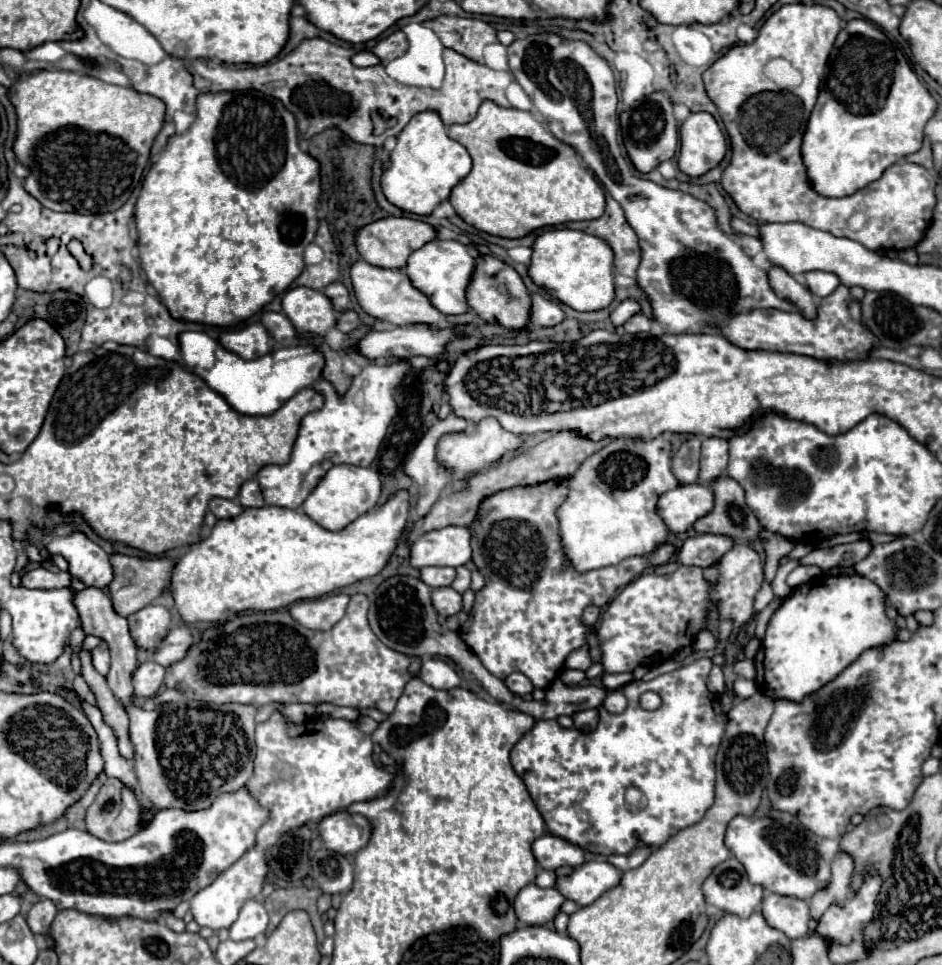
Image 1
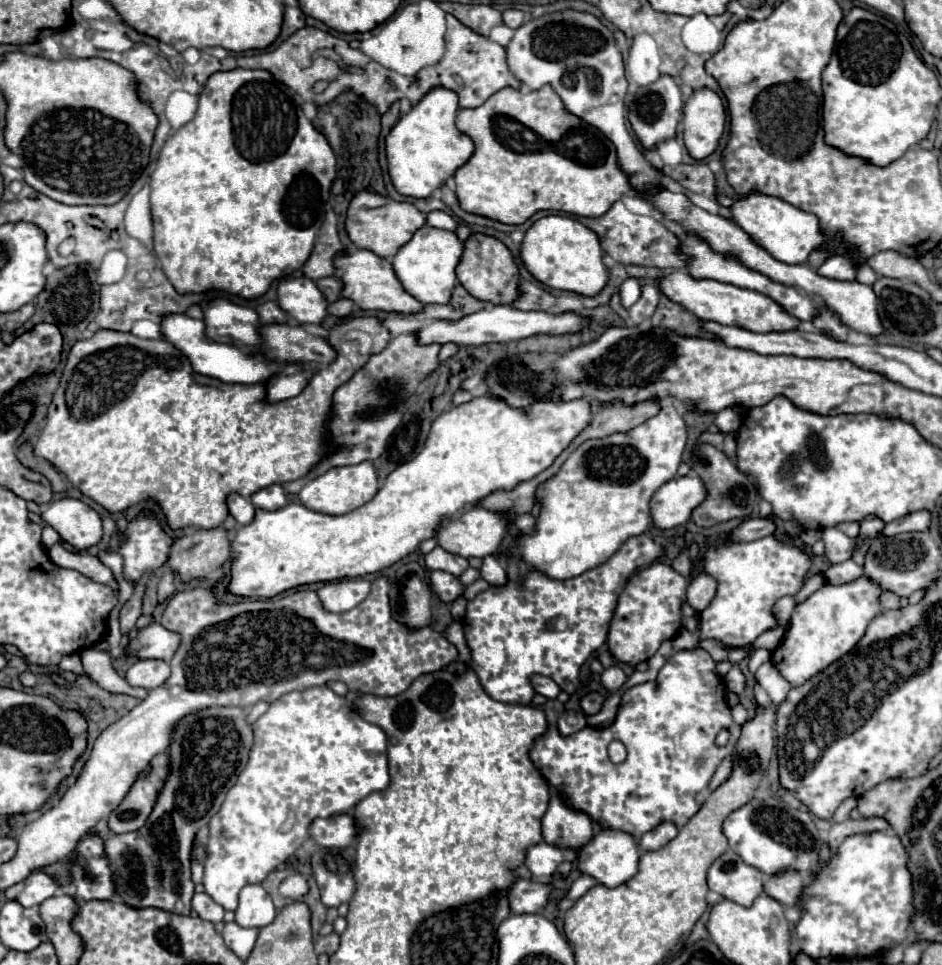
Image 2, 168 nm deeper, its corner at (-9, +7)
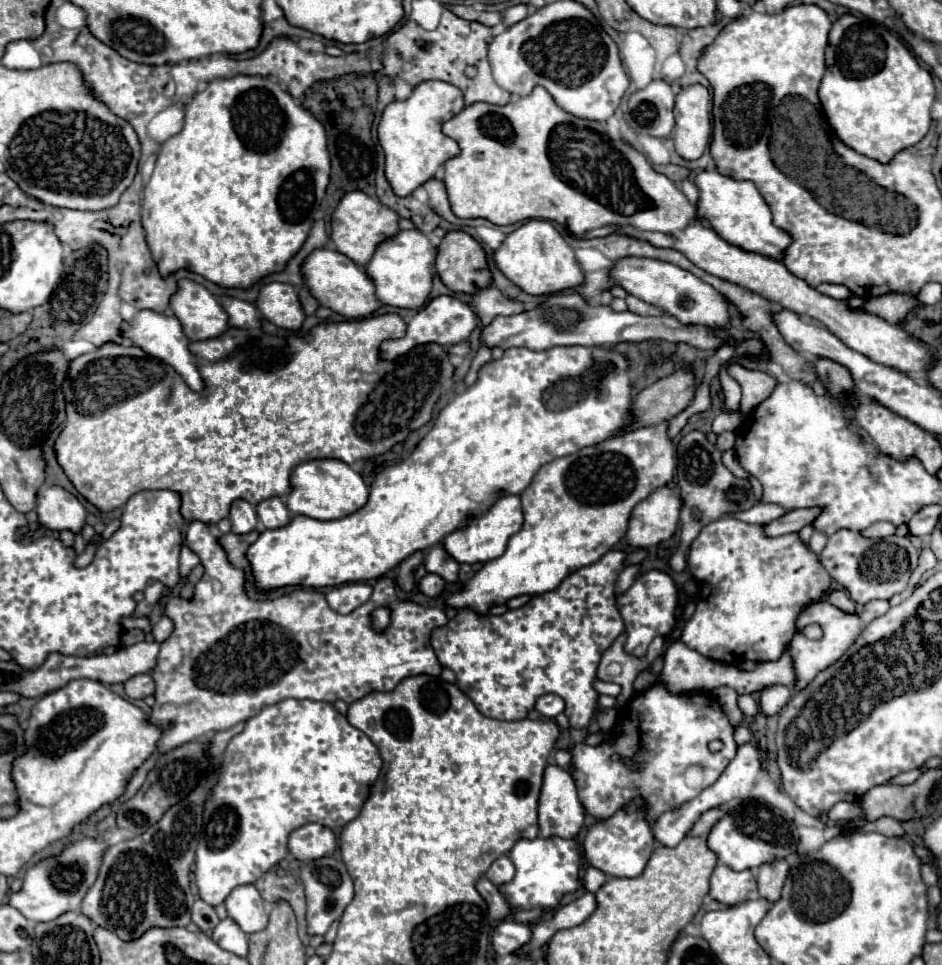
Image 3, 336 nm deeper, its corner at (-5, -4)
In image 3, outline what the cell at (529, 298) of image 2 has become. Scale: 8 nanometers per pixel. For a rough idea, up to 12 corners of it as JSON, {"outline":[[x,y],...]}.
{"outline":[[493,285],[473,295],[481,325],[527,311]]}

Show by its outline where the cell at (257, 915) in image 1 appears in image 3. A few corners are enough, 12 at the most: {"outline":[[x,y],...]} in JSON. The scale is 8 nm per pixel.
{"outline":[[253,885],[235,887],[225,907],[247,935],[267,927],[263,899]]}

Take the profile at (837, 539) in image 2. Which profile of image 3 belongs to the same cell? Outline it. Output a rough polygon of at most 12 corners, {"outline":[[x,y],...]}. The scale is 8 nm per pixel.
{"outline":[[833,533],[821,565],[861,607],[903,593],[907,537]]}

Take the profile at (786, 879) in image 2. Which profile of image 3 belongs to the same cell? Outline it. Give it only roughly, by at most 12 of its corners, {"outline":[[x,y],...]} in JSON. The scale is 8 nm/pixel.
{"outline":[[773,861],[757,869],[759,897],[779,901],[791,867]]}

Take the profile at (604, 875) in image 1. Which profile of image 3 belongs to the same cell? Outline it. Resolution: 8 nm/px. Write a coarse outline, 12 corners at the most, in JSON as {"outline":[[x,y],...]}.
{"outline":[[641,801],[597,821],[583,841],[591,867],[639,877],[655,839]]}

